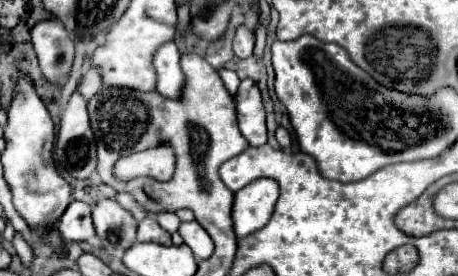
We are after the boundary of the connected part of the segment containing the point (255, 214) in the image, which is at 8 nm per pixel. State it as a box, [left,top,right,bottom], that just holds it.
[233,178,279,237]

